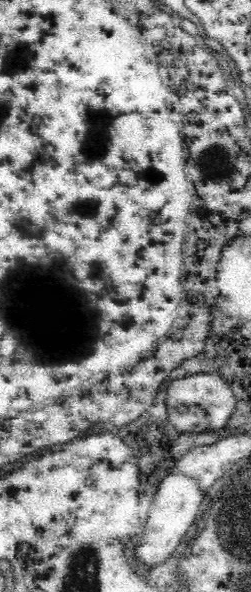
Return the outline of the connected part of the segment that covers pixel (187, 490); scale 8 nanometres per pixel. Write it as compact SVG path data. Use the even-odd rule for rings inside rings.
M173 471L167 479L161 481L159 493L155 495L147 512L148 520L143 524L147 523L145 535L137 547L137 553L145 563L155 565L155 563L161 563L171 557L171 553L185 539L185 533L189 531L195 517L199 515L199 505L203 503L201 501L203 495L205 492L201 491L201 487L199 487L199 478L181 473L181 471Z

